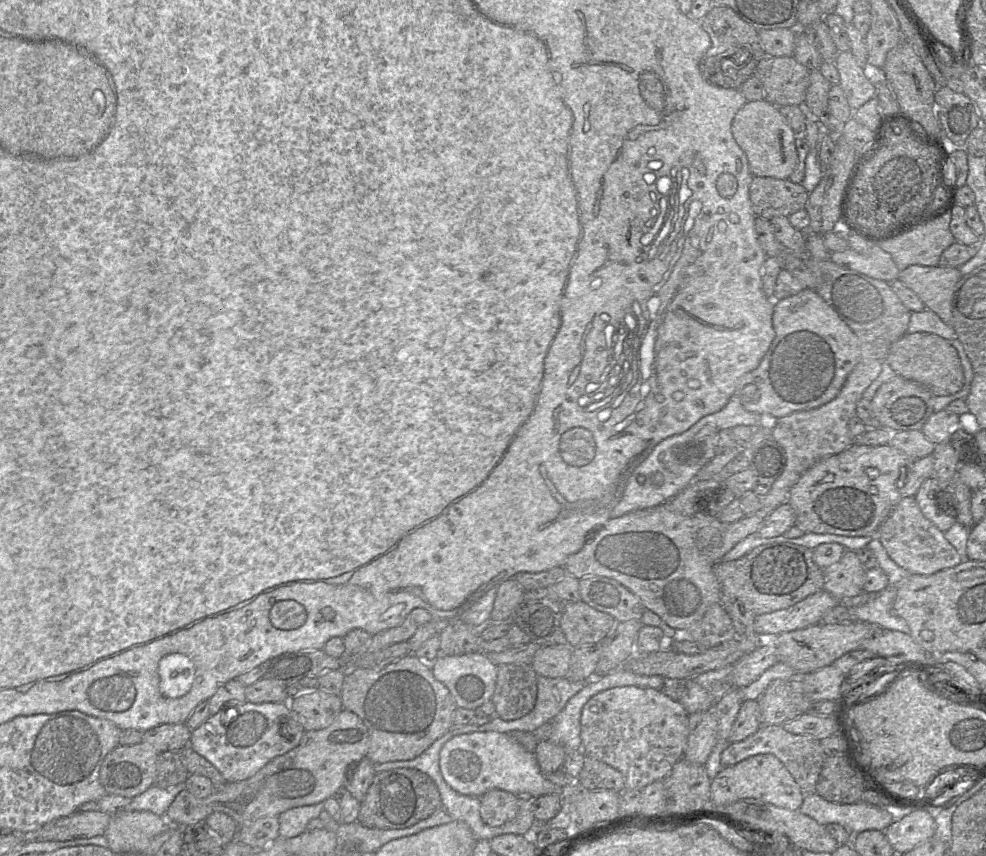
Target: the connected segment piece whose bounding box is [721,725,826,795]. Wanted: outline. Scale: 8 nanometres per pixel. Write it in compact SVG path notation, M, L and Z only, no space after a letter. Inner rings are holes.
M762 725L746 739L730 743L721 754L721 764L723 768L730 767L759 754L776 756L790 772L805 795L815 793L816 784L826 758L820 740L807 735L790 733L782 725Z

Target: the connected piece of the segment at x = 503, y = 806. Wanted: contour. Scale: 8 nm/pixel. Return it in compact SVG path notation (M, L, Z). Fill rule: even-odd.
M491 790L480 797L480 816L490 827L511 821L519 811L519 798L503 790Z

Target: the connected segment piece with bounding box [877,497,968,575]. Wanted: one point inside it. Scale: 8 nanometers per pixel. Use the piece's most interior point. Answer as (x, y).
(914, 543)

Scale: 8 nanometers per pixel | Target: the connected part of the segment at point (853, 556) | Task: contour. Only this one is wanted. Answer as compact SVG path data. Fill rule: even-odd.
M845 550L838 562L824 570L824 587L837 599L852 599L863 592L866 569L856 551Z

